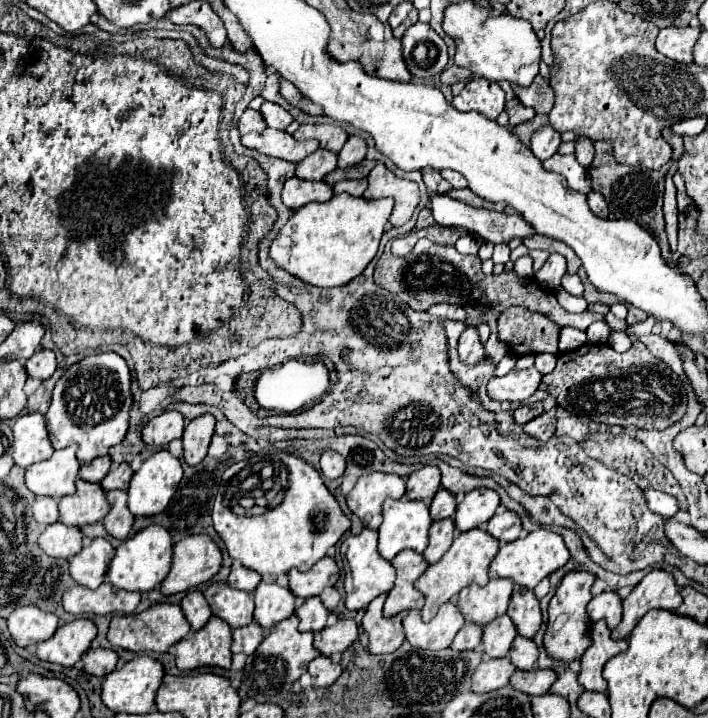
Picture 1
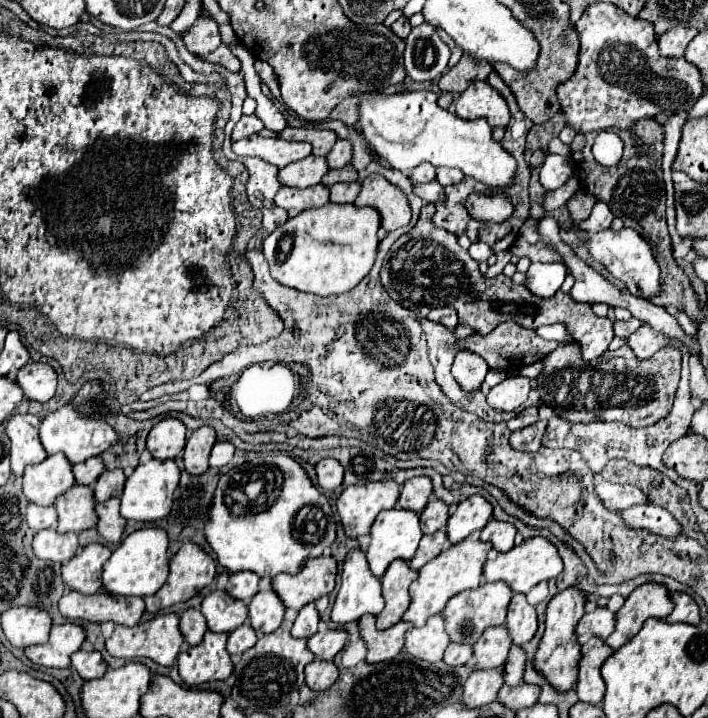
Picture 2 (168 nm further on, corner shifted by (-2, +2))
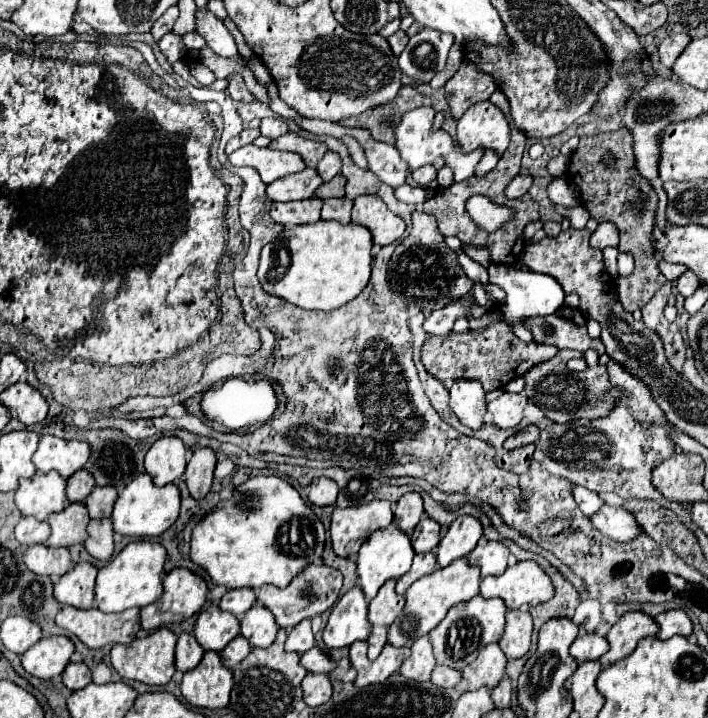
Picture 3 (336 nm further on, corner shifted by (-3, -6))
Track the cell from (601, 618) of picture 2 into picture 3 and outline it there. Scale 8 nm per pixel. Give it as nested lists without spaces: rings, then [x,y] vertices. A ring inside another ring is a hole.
[[[583,634],[571,644],[571,656],[577,660],[577,664],[583,664],[587,660],[599,660],[609,650],[609,642],[605,636],[599,634]]]

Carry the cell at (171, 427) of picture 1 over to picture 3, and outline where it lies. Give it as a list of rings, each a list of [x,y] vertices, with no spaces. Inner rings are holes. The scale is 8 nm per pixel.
[[[163,436],[149,448],[145,456],[145,470],[157,486],[171,484],[185,472],[185,454],[187,450],[179,438]]]

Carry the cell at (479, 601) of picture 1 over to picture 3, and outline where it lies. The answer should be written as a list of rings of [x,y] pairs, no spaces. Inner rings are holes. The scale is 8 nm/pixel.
[[[475,596],[467,602],[455,604],[447,612],[445,620],[437,628],[433,628],[429,634],[437,664],[443,664],[443,666],[449,666],[455,670],[461,670],[467,664],[471,664],[477,658],[477,654],[481,652],[481,648],[485,648],[491,642],[499,642],[499,638],[503,636],[505,612],[507,612],[507,608],[505,608],[503,600],[497,600],[497,598],[485,600],[481,596]]]

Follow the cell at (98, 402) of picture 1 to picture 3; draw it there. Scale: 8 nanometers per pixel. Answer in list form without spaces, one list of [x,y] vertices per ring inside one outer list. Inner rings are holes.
[[[43,436],[39,448],[33,454],[33,464],[37,472],[47,474],[51,470],[59,472],[65,480],[85,466],[89,458],[89,444],[77,440],[61,440],[55,436]]]

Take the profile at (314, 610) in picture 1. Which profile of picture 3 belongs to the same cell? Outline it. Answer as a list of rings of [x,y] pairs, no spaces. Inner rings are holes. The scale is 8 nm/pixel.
[[[303,620],[295,628],[289,630],[287,640],[285,640],[287,652],[305,654],[313,646],[315,646],[315,638],[313,638],[313,632],[311,632],[311,620]]]

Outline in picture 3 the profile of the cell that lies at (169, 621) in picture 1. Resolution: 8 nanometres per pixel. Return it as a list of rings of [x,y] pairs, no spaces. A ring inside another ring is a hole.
[[[159,628],[151,636],[135,640],[129,646],[115,644],[111,650],[111,666],[117,670],[121,678],[137,680],[149,686],[167,684],[175,674],[175,644],[177,644],[177,636],[167,628]]]

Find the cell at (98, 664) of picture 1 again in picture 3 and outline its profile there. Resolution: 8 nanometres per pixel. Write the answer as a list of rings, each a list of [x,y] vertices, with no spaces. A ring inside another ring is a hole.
[[[83,662],[69,664],[69,666],[63,670],[63,684],[65,684],[69,690],[81,690],[83,686],[91,684],[91,670],[89,670]]]

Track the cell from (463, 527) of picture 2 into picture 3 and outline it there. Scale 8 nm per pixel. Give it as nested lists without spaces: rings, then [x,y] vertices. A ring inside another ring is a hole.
[[[457,516],[457,520],[447,528],[445,536],[437,546],[437,564],[449,566],[453,560],[467,556],[483,536],[481,524],[473,516]]]

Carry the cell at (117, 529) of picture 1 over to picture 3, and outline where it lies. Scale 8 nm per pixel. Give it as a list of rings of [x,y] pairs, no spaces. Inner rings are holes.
[[[91,520],[87,526],[87,540],[83,542],[85,550],[95,558],[95,560],[109,560],[113,556],[113,524],[111,520]]]

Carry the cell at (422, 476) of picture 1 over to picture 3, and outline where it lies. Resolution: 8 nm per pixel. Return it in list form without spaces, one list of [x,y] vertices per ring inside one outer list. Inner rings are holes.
[[[409,492],[399,498],[393,512],[393,522],[397,524],[399,530],[411,534],[413,528],[419,524],[421,516],[423,516],[423,500],[417,492]]]

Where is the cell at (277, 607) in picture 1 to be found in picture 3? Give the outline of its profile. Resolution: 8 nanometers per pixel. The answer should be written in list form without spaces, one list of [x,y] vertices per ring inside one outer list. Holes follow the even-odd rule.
[[[253,604],[241,620],[241,636],[257,648],[267,648],[275,640],[277,630],[279,626],[275,624],[271,612],[261,604]]]

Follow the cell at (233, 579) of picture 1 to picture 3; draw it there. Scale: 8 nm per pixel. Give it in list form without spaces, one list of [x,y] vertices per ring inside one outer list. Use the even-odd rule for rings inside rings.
[[[251,588],[227,590],[219,602],[219,608],[241,618],[255,604],[255,600],[257,600],[257,596],[255,596],[255,590],[251,590]]]

